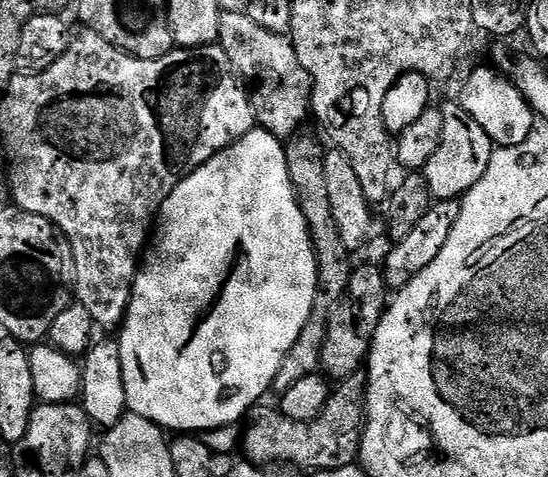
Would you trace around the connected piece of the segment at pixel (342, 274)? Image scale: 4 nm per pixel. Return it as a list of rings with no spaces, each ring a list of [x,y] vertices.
[[[305,132],[297,133],[284,142],[286,152],[286,172],[290,172],[290,184],[294,188],[294,196],[298,208],[308,225],[308,235],[312,241],[312,251],[316,253],[316,299],[312,305],[310,316],[298,336],[294,340],[294,348],[286,352],[286,360],[282,360],[282,368],[278,368],[278,376],[274,376],[272,390],[277,395],[286,392],[286,388],[298,384],[305,376],[320,370],[322,344],[326,340],[328,314],[333,306],[340,301],[344,289],[352,278],[354,269],[353,255],[342,244],[342,236],[338,236],[338,224],[334,224],[334,212],[330,208],[330,195],[326,185],[326,164],[324,163],[325,147],[320,147],[316,138],[311,138]]]

